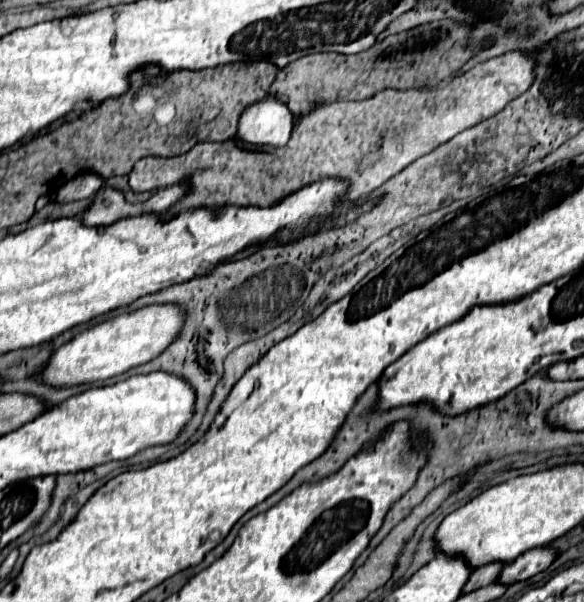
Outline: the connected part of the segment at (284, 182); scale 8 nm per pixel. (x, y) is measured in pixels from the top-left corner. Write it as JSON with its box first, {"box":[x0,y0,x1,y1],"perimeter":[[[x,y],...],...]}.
{"box":[129,51,537,217],"perimeter":[[[507,51],[501,57],[493,57],[475,65],[471,71],[451,77],[441,87],[431,91],[407,89],[407,91],[383,91],[371,99],[363,101],[341,101],[317,107],[313,113],[295,119],[293,137],[289,145],[275,149],[271,145],[251,145],[241,139],[229,139],[223,143],[197,143],[191,151],[177,155],[177,157],[145,157],[139,159],[133,171],[129,173],[129,187],[133,191],[157,191],[165,185],[173,185],[183,177],[189,177],[193,189],[187,197],[177,201],[163,217],[173,217],[181,209],[191,209],[193,205],[273,205],[285,193],[293,193],[321,177],[345,177],[351,181],[349,199],[359,199],[363,195],[373,193],[381,187],[389,177],[405,169],[411,161],[427,155],[437,145],[449,141],[457,133],[465,131],[467,127],[477,125],[483,119],[489,119],[493,113],[499,113],[509,101],[517,99],[521,93],[529,89],[535,81],[535,67],[537,67],[537,53],[531,51]]]}

